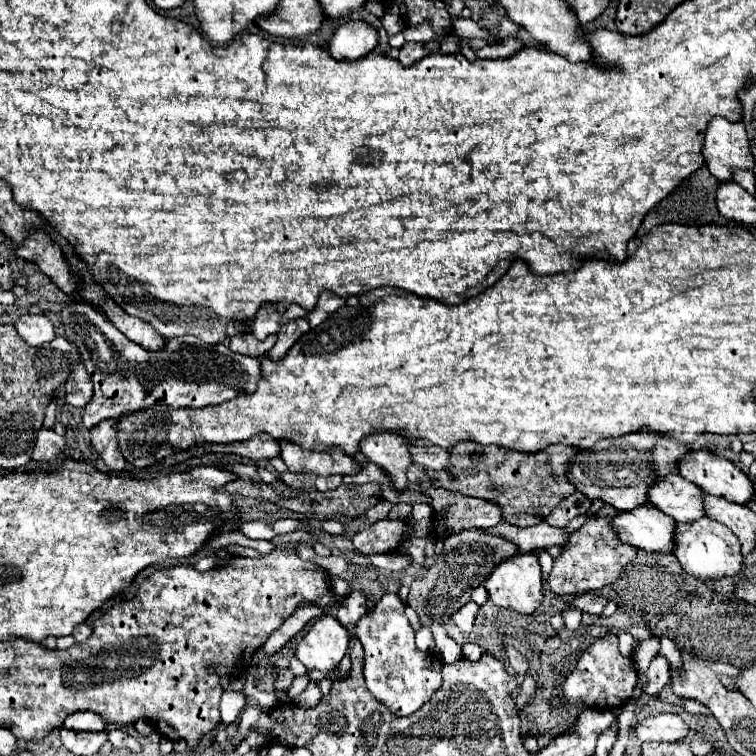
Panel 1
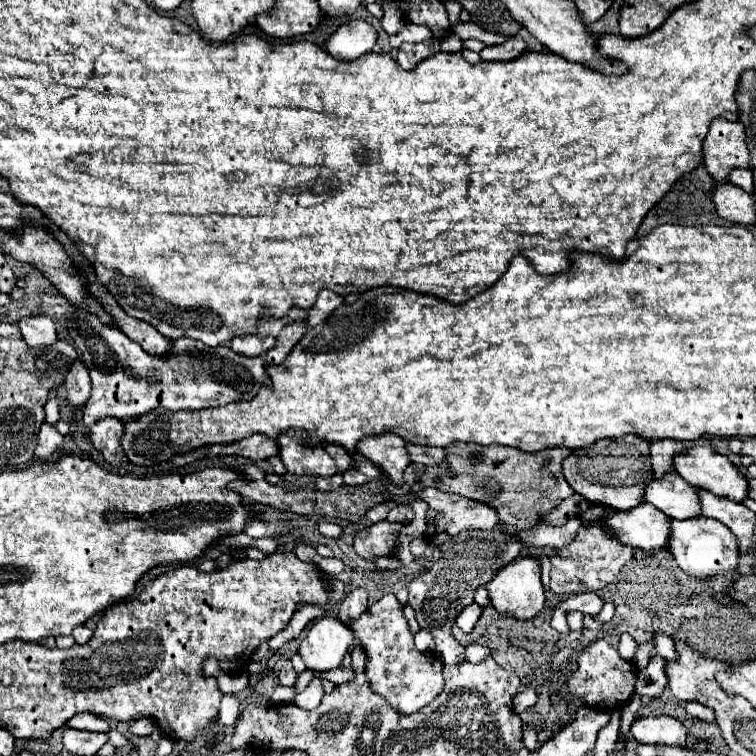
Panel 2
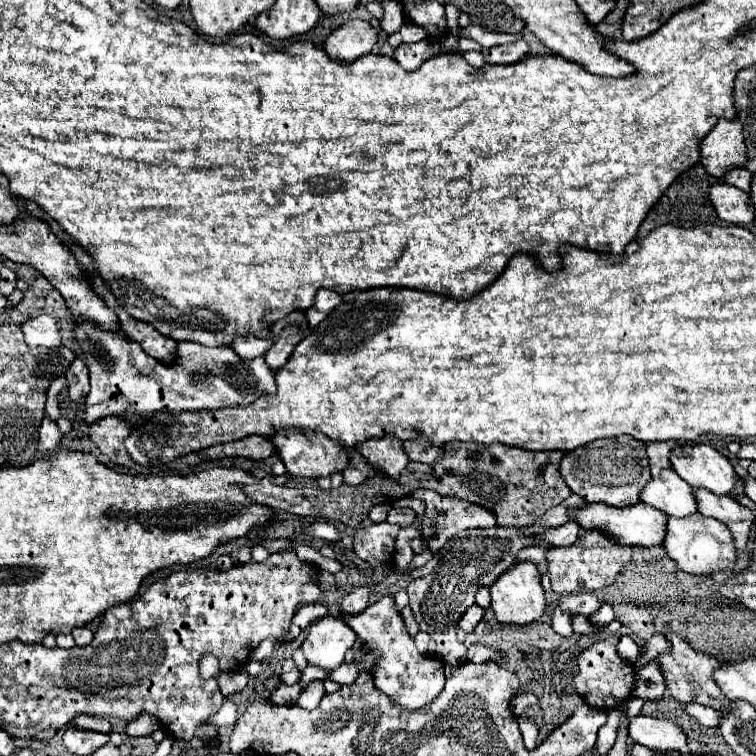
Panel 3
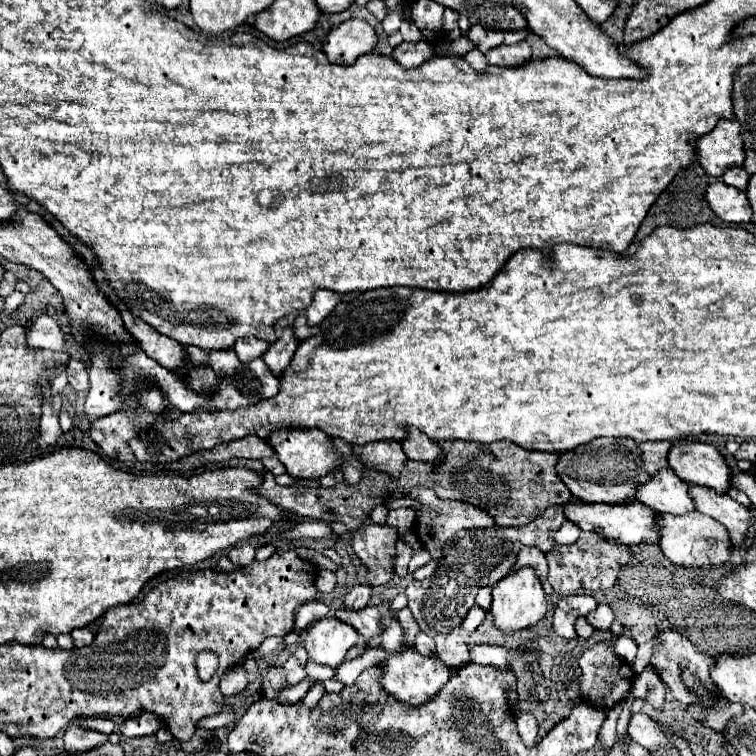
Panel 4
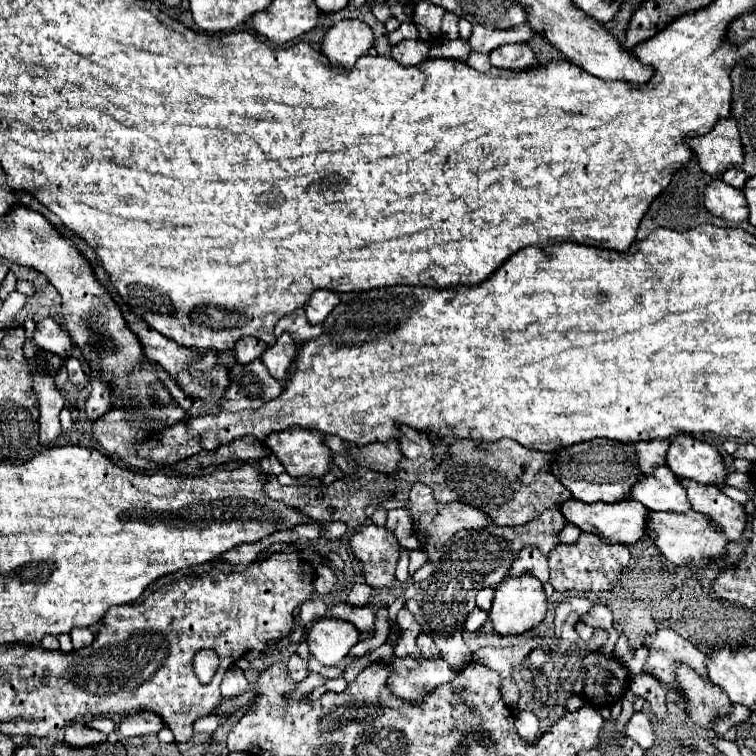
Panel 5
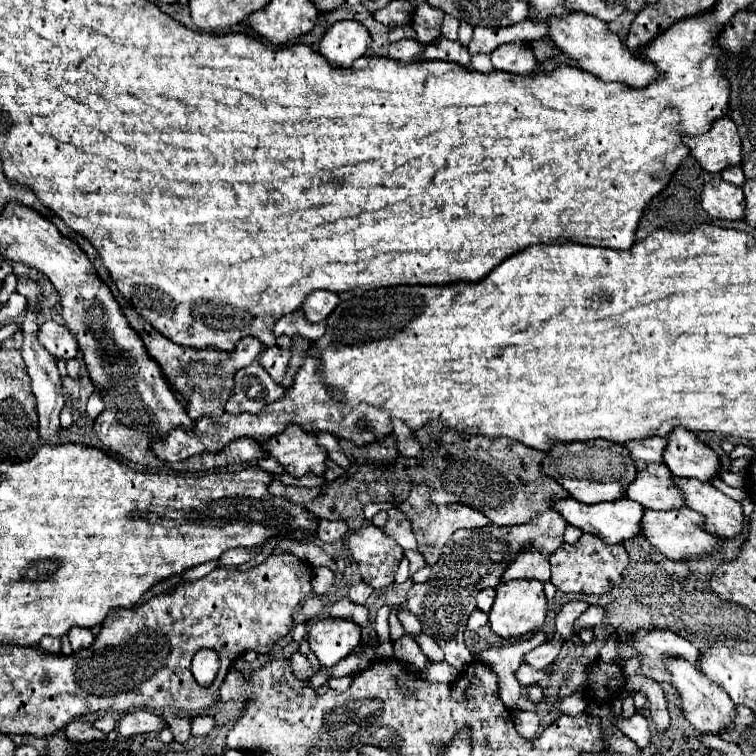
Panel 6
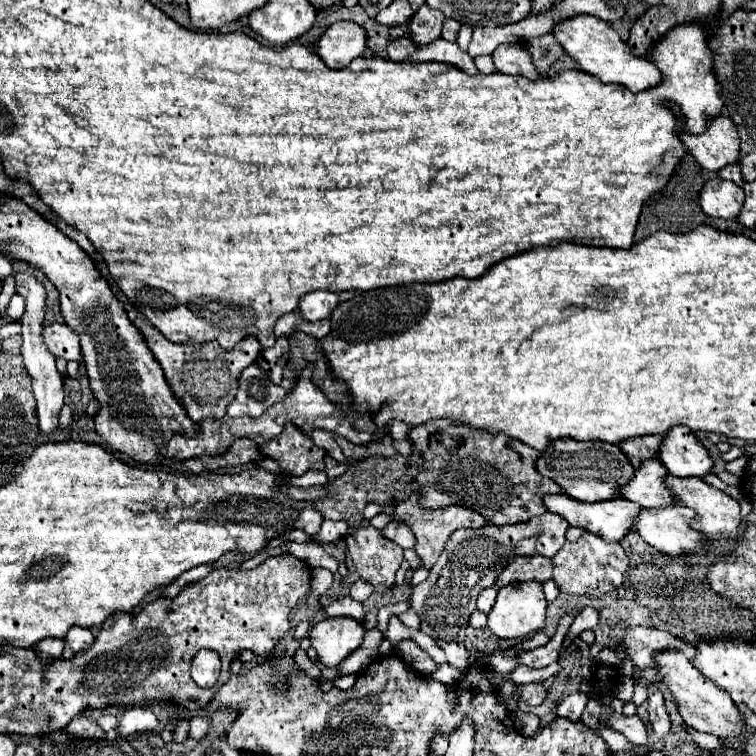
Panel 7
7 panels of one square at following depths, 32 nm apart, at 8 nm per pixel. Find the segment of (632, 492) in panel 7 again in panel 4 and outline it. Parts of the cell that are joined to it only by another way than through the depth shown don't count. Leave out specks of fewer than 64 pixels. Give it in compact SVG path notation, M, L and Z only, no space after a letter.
M662 468L660 474L652 476L642 488L638 488L638 500L658 512L674 516L684 516L696 510L688 484L680 480L672 468Z

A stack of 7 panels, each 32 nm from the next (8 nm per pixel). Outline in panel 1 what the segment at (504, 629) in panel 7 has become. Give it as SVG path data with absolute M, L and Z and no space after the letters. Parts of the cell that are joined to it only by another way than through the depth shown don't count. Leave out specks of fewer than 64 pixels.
M524 552L502 560L490 572L488 580L484 582L484 588L488 590L488 596L496 606L508 606L520 614L532 614L542 602L542 570L538 562L538 554Z

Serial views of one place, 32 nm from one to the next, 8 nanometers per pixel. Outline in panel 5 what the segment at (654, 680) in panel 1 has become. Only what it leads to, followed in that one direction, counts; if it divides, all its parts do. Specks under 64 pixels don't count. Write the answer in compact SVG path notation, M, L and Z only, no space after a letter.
M650 672L636 674L632 676L632 684L628 688L634 696L644 698L658 718L666 718L666 690L656 676Z

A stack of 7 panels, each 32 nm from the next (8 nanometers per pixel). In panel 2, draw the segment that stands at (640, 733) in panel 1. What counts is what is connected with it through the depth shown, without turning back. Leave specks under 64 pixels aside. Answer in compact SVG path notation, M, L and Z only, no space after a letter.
M648 716L640 718L630 728L632 736L640 744L684 744L688 736L688 730L682 720L674 716Z

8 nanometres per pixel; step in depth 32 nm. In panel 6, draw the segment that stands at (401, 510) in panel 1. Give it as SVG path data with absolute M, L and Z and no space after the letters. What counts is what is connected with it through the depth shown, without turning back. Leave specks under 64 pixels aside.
M396 508L388 510L388 522L384 526L384 532L388 532L404 550L416 550L418 546L408 516Z

